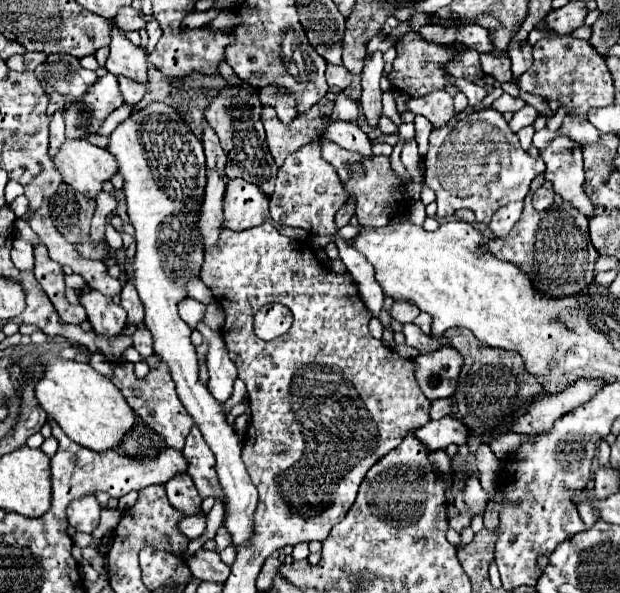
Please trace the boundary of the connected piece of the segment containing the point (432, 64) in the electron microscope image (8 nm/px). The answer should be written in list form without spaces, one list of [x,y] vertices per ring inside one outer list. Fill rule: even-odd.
[[[402,22],[398,28],[392,30],[392,34],[396,34],[396,36],[400,38],[400,42],[396,44],[398,56],[396,56],[394,64],[392,64],[394,68],[392,68],[390,76],[388,76],[392,88],[394,88],[394,90],[400,90],[400,92],[406,92],[406,94],[410,94],[412,98],[426,96],[428,92],[434,92],[434,90],[444,88],[444,84],[446,84],[444,80],[446,80],[446,78],[444,78],[444,70],[442,70],[440,66],[446,64],[446,62],[452,58],[454,50],[448,48],[448,46],[428,44],[426,40],[420,38],[420,34],[412,32],[412,28],[410,28],[408,22]]]

